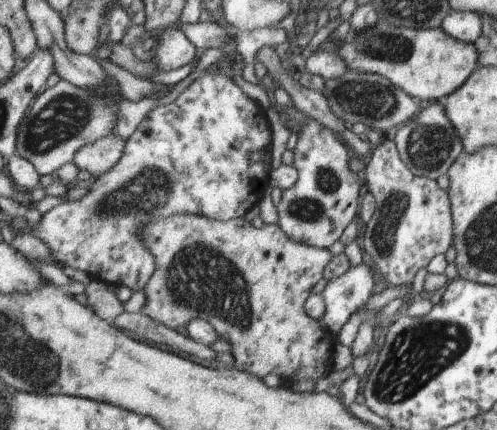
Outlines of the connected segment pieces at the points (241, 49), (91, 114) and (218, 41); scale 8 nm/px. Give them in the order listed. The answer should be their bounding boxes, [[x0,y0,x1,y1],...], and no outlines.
[[232,26,287,86],[16,77,123,175],[180,20,228,50]]

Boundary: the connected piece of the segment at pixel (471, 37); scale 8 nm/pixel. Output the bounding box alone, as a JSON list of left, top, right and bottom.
[439,10,481,43]

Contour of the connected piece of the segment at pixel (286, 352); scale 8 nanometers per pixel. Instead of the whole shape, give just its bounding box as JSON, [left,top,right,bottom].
[140,214,332,382]

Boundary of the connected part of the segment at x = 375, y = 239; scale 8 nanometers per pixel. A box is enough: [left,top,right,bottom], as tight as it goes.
[361,140,451,286]

